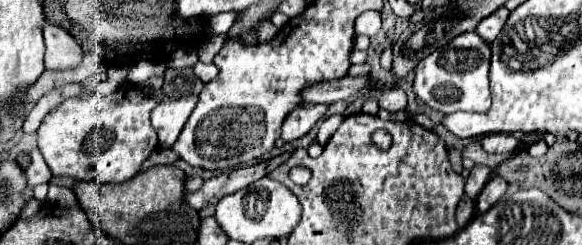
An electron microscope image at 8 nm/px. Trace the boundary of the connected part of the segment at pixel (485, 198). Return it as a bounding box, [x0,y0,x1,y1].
[476,176,508,212]

